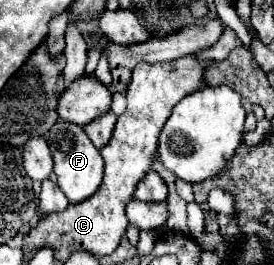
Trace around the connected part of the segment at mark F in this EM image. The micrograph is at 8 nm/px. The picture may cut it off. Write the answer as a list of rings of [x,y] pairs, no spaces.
[[[57,121],[45,135],[45,139],[53,153],[57,185],[65,193],[69,203],[81,203],[87,197],[91,197],[103,181],[103,157],[99,149],[91,143],[91,139],[85,135],[83,127],[69,121]]]

